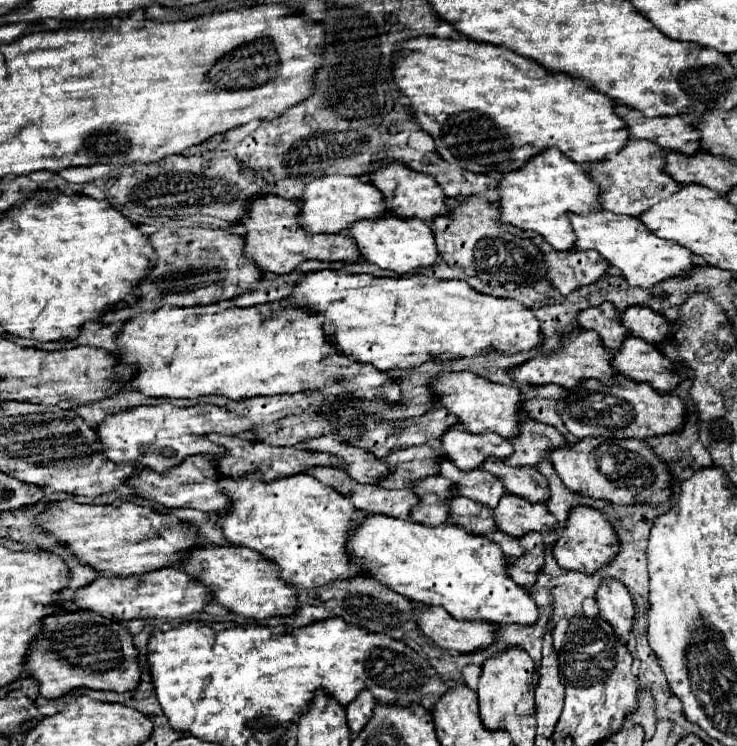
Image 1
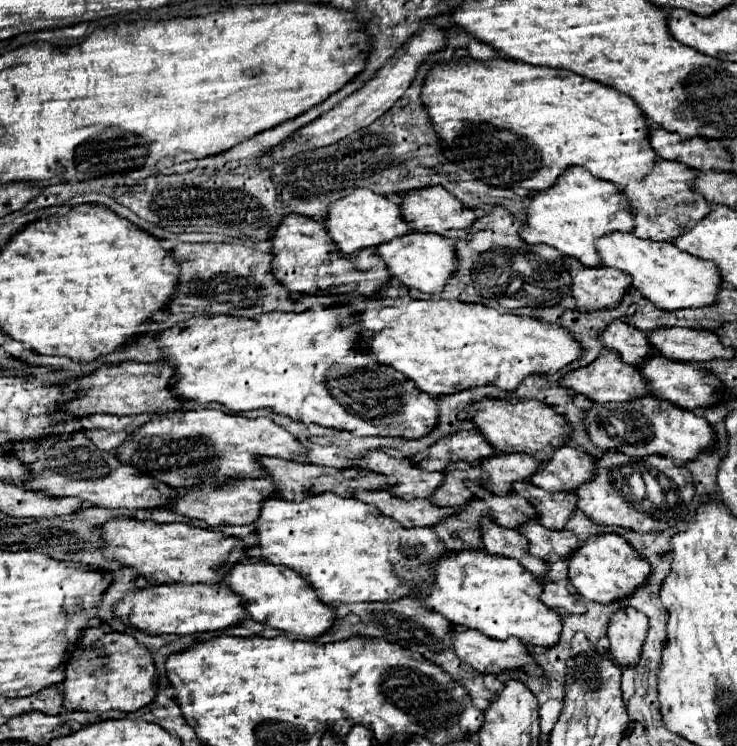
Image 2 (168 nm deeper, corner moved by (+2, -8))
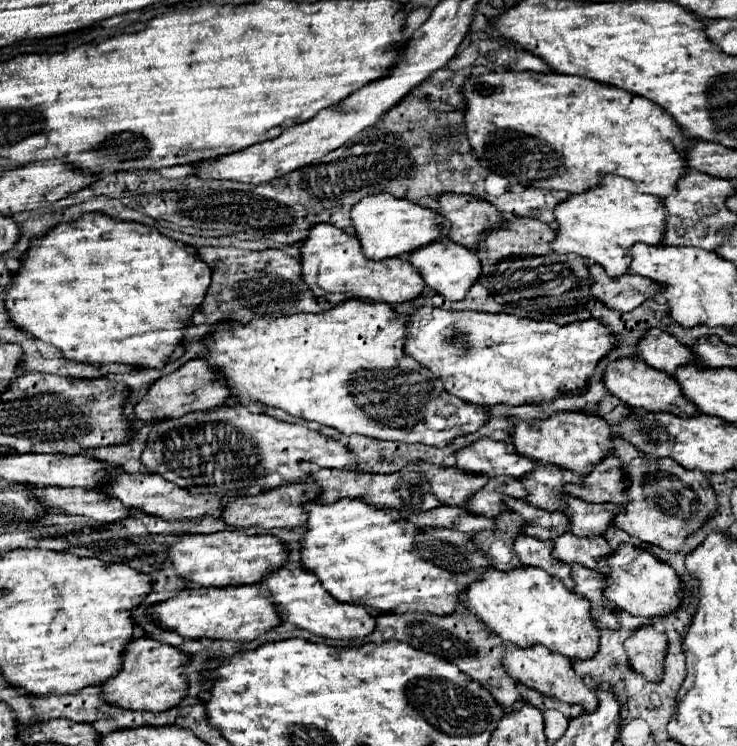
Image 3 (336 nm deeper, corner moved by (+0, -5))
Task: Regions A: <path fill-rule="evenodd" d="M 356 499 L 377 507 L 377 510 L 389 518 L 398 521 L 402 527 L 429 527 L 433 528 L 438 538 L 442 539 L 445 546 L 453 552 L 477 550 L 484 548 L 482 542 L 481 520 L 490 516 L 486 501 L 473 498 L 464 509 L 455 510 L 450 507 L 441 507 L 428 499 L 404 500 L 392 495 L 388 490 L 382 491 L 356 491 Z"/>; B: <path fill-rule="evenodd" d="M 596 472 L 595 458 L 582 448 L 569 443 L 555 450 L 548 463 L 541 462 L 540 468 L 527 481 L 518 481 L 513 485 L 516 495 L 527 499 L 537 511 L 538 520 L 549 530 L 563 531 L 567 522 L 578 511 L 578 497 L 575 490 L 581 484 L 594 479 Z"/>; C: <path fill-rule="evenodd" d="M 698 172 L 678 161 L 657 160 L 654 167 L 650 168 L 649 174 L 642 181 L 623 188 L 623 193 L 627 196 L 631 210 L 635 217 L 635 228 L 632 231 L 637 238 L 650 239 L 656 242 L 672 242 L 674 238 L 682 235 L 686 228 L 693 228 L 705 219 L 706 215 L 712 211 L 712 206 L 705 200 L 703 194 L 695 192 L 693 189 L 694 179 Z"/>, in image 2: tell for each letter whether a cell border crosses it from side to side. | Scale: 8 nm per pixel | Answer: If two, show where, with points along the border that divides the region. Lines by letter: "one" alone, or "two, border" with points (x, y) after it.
A: two, border (456, 510), (454, 514), (442, 518), (433, 527)
B: two, border (527, 480), (547, 490), (572, 490), (574, 492)
C: one

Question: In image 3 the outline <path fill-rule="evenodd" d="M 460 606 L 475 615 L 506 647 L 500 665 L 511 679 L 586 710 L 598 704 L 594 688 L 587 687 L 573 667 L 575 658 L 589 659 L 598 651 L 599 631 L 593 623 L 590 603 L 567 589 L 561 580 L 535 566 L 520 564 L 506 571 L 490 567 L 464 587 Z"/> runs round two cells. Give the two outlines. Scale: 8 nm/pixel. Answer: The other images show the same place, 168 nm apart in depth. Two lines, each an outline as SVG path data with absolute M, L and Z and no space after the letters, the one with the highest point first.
M521 563L519 567L506 571L494 567L484 569L479 579L471 581L471 584L464 587L460 606L466 608L471 615L475 615L484 627L499 636L505 644L521 648L542 644L550 652L562 654L572 660L589 659L598 651L599 631L591 619L590 603L582 596L573 593L572 589L567 589L559 578L550 576L543 568Z
M506 644L500 665L511 679L519 680L524 686L537 690L543 696L554 697L567 704L578 704L586 710L595 709L598 704L594 688L587 687L573 667L573 660L556 652L550 652L542 644L527 648Z

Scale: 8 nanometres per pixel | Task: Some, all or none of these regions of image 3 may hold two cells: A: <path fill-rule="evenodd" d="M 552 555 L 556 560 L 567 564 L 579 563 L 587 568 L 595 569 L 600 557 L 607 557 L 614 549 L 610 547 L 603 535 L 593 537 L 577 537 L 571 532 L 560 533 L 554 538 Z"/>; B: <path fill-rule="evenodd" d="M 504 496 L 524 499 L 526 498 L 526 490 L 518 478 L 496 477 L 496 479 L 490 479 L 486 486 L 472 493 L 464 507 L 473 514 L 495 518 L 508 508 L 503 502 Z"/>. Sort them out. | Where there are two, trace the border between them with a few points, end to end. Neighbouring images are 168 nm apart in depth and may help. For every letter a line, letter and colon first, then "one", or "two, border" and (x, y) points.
A: one
B: one

